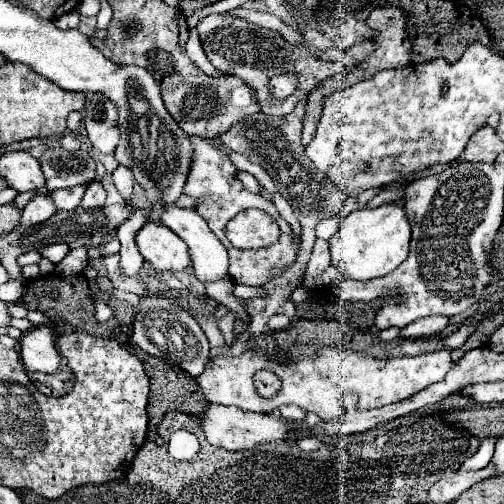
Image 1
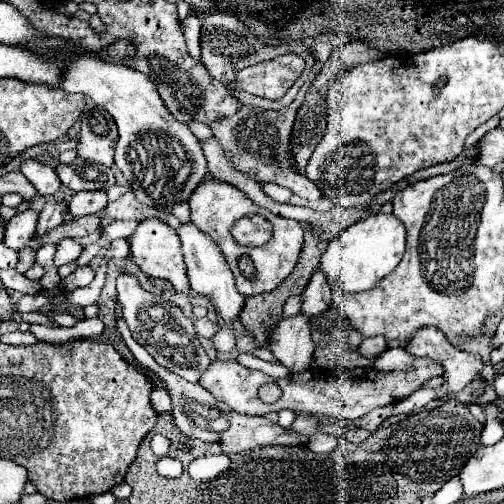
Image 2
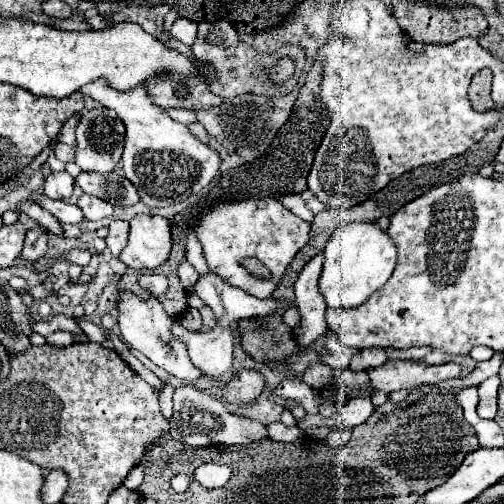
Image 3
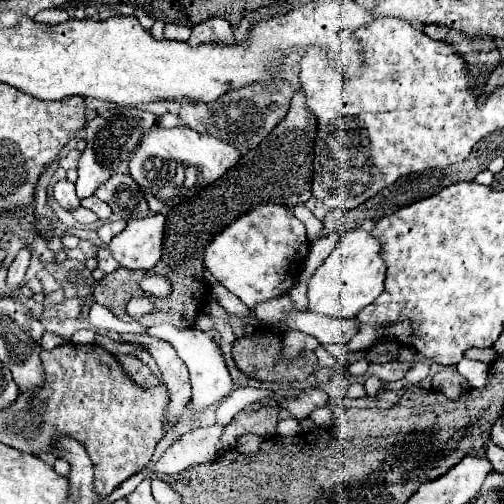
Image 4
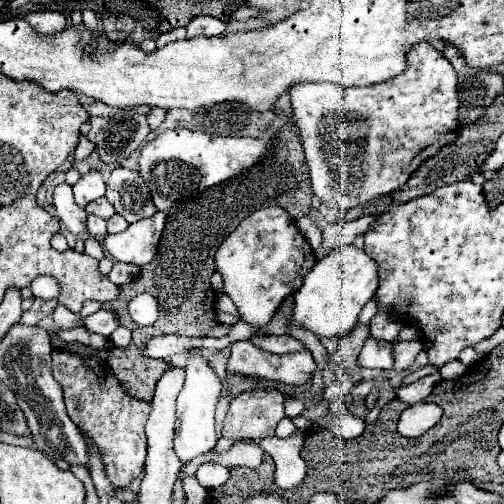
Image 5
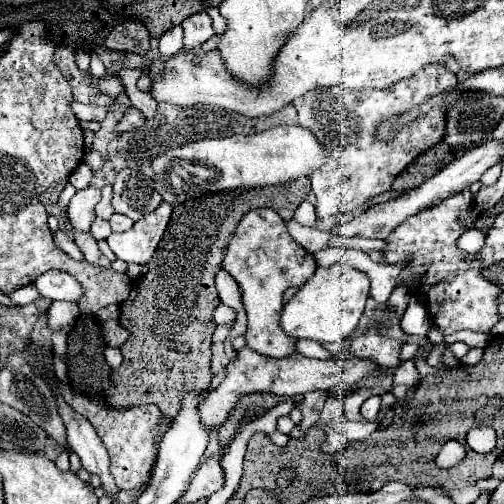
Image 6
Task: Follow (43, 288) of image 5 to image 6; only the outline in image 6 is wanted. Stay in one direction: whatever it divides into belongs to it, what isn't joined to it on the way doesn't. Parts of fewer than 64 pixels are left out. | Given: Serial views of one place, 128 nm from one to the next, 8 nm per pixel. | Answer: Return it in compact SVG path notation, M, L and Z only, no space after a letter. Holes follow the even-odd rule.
M50 270L46 274L42 274L34 286L38 288L42 298L48 300L68 300L68 302L76 302L82 294L80 284L74 282L74 278L70 278L66 272L56 272Z

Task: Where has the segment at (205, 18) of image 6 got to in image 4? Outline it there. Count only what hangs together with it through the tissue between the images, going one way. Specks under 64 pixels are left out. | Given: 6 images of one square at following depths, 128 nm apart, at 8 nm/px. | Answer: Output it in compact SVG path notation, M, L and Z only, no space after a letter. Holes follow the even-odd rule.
M212 18L202 24L192 26L192 36L188 40L190 46L200 46L200 44L232 44L234 34L232 26L224 18Z

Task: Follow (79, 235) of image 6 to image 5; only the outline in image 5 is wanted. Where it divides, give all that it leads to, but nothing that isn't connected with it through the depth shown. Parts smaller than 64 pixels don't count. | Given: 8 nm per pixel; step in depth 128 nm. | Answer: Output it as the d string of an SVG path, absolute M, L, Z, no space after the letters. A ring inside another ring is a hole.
M64 182L54 188L54 208L64 228L68 228L72 234L86 232L86 212L74 202L70 184ZM88 238L88 240L84 240L84 252L88 254L88 256L92 256L92 258L96 258L96 260L102 260L104 258L104 250L102 250L102 246L100 246L100 242L98 240L92 240L92 238Z

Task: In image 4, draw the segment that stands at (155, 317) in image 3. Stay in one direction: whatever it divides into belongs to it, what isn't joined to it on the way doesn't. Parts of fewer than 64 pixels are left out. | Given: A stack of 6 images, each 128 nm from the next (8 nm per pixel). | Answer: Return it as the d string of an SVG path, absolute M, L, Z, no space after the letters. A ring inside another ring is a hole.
M142 332L142 334L128 334L128 342L140 344L154 358L154 362L158 364L158 368L162 372L162 378L164 378L162 382L170 394L170 404L168 404L166 422L164 422L164 430L168 432L178 422L184 406L188 404L188 400L192 396L188 368L178 358L176 350L160 338L154 338L154 336Z

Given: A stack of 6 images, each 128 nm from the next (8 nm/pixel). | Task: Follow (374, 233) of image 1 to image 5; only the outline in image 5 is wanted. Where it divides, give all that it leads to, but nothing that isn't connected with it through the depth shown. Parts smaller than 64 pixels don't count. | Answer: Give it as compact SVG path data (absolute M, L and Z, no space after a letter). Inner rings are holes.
M348 244L332 250L326 258L318 260L306 274L302 288L294 294L294 320L296 324L312 330L316 336L344 336L358 320L360 310L378 292L378 266L358 246Z

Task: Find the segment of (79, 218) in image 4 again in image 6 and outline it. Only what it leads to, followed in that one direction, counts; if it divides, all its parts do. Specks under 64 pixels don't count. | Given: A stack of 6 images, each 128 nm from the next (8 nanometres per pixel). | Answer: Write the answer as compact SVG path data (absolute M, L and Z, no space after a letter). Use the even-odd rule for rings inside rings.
M96 218L94 222L92 222L92 236L96 238L96 240L106 240L108 236L110 236L110 224L108 222L104 222L102 218Z

